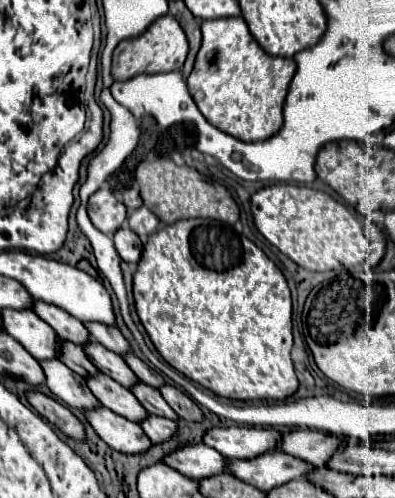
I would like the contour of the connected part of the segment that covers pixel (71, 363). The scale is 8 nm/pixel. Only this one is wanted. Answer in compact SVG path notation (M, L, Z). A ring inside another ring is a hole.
M60 340L60 362L64 362L80 376L90 376L92 372L98 372L90 358L82 352L82 348L78 344L70 344L68 340Z

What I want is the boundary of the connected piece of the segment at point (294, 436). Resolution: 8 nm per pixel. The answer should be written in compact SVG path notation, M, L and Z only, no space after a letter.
M292 430L282 436L284 440L280 440L280 450L312 466L326 466L328 458L340 446L338 438L322 432L312 432L312 430Z

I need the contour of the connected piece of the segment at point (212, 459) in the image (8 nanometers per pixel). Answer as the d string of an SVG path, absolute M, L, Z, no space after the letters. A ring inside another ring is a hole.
M186 444L176 448L166 454L162 462L192 480L202 480L226 470L226 458L206 444Z

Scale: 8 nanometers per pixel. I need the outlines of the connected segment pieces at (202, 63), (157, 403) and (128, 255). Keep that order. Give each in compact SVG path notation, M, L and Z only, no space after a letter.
M220 18L202 22L202 48L186 84L198 110L212 126L242 142L256 142L280 130L282 106L294 72L296 62L266 54L242 18Z
M136 382L134 386L130 386L132 394L136 396L136 400L146 408L148 414L156 414L156 416L164 416L170 420L178 420L176 412L166 404L166 400L160 396L160 392L148 384Z
M124 226L124 228L120 228L116 234L114 234L114 248L116 248L116 252L120 254L120 258L124 260L124 262L138 262L140 260L140 254L142 254L142 242L140 242L140 238L128 228L128 226Z

